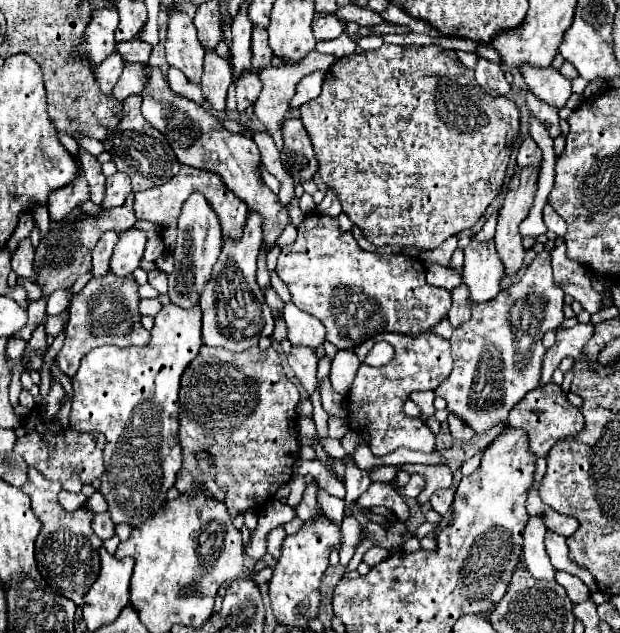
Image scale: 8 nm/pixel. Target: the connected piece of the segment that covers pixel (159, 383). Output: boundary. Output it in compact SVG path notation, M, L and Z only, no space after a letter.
M164 305L160 309L160 313L156 315L156 323L154 323L154 329L150 331L150 343L146 347L128 347L126 351L124 349L118 349L118 347L96 347L92 349L88 355L82 357L80 361L80 369L78 373L72 377L72 389L74 389L74 401L72 401L72 413L70 413L70 425L72 429L78 429L78 431L98 431L106 437L106 451L104 451L104 473L100 477L102 485L100 485L100 493L104 495L104 499L108 501L108 513L110 513L110 519L114 521L114 525L120 525L120 523L126 523L130 527L140 527L146 519L150 519L156 511L160 511L164 505L166 505L166 493L170 487L174 487L174 479L176 479L176 473L178 469L182 467L182 447L180 447L180 439L178 439L178 413L180 413L180 405L178 405L178 391L180 391L180 379L182 379L182 371L190 365L190 361L196 359L200 347L202 347L202 337L200 337L200 327L202 327L202 311L200 307L196 305L194 309L190 311L184 311L182 307L178 305Z

